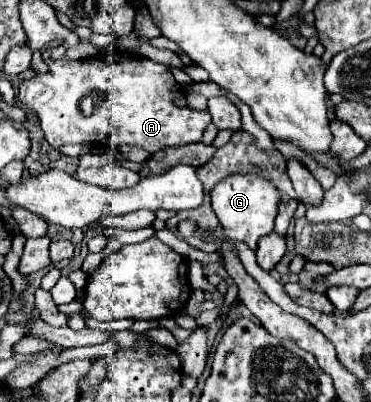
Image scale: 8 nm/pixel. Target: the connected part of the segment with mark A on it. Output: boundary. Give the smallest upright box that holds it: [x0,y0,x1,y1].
[18,54,212,154]

